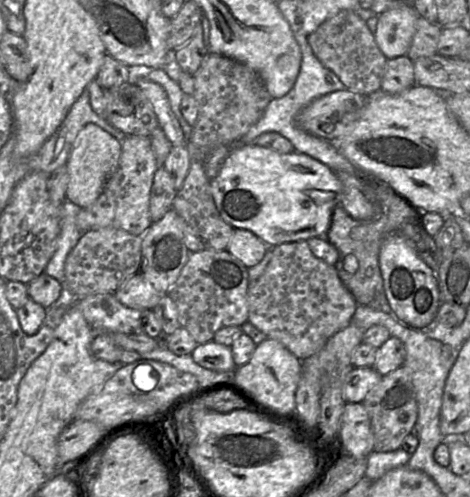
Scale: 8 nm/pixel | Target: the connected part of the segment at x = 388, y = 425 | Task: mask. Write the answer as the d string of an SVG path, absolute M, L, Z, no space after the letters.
M401 366L383 376L366 395L365 406L374 438L374 452L392 452L398 450L404 439L411 434L416 425L418 405L410 370Z

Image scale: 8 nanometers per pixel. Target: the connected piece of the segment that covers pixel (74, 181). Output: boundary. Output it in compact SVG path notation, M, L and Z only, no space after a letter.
M94 124L85 125L78 133L66 167L69 181L66 198L81 208L92 205L101 194L109 176L116 170L122 151L121 142Z

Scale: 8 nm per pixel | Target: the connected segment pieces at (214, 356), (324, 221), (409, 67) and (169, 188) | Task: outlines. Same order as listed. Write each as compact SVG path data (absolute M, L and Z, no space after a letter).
M210 341L199 344L191 354L201 367L218 372L234 372L237 368L231 347Z
M245 143L228 154L210 187L226 223L234 229L250 230L274 247L325 236L334 208L340 203L342 183L331 168L305 153L280 153Z
M408 55L387 60L381 90L398 94L416 84L413 60Z
M159 165L154 175L150 194L150 215L152 223L159 221L172 207L177 191L174 181L163 165Z

